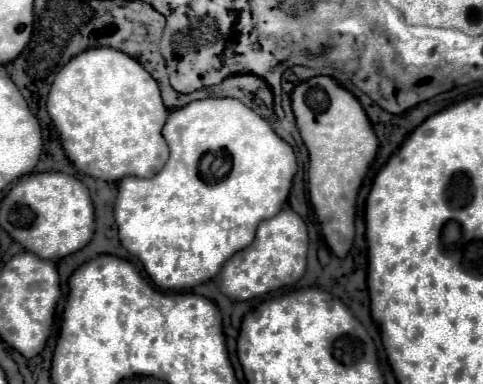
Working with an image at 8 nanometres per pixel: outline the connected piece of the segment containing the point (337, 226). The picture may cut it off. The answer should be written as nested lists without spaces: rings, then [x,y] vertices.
[[[316,76],[298,84],[292,92],[292,110],[300,136],[310,154],[308,192],[314,214],[332,254],[346,258],[354,242],[356,196],[370,162],[378,152],[378,138],[356,96],[338,86],[330,76]]]

